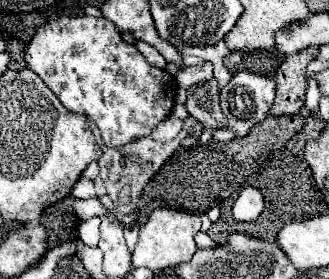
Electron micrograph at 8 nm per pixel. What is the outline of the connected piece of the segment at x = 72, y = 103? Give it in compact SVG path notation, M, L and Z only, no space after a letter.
M60 16L46 22L44 26L38 26L26 48L24 60L28 68L34 70L44 80L44 84L58 96L68 112L82 114L100 128L102 140L110 148L120 148L132 142L132 138L150 136L156 124L162 122L174 106L174 94L178 88L176 80L166 70L150 66L132 44L126 44L120 38L116 26L106 18Z

